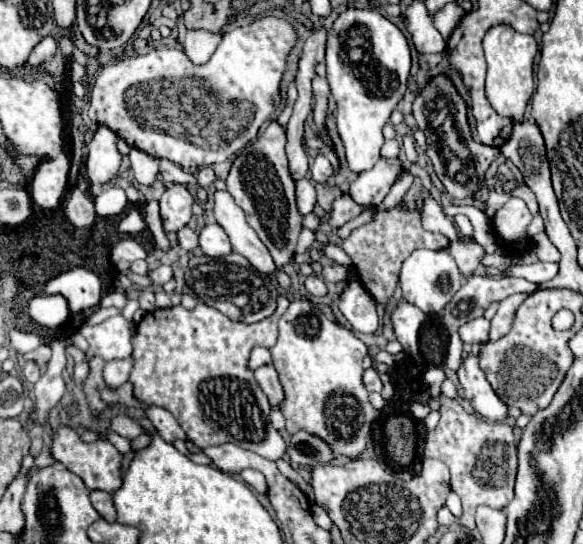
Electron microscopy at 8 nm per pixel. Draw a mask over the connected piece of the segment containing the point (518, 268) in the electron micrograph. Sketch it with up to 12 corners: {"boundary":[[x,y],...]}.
{"boundary":[[511,263],[507,275],[531,283],[551,281],[559,273],[557,263]]}

